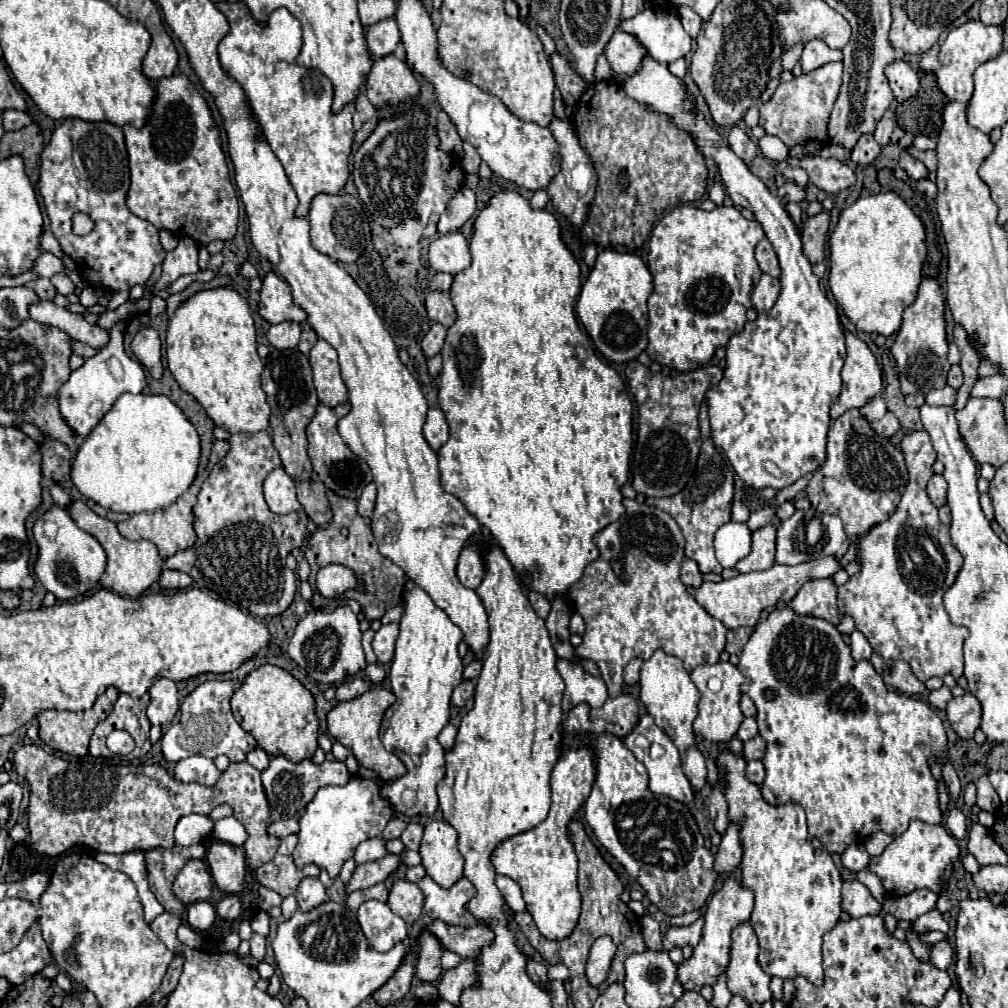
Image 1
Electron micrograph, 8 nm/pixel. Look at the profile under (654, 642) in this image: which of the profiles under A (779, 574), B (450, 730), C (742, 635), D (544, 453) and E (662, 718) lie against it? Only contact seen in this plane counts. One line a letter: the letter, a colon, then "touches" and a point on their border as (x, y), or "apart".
A: touches (704, 608)
B: apart
C: touches (725, 639)
D: touches (596, 547)
E: touches (669, 654)

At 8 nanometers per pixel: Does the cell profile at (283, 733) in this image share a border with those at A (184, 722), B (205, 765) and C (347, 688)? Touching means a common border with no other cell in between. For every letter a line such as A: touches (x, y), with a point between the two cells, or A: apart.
A: touches (236, 719)
B: apart
C: apart

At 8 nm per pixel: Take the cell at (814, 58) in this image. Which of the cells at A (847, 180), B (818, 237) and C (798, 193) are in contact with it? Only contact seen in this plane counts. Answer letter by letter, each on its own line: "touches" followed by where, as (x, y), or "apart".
A: apart
B: apart
C: apart

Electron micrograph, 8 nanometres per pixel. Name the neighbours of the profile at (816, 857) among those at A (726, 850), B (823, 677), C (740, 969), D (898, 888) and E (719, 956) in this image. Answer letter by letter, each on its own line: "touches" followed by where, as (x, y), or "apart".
A: touches (739, 840)
B: touches (805, 817)
C: touches (758, 948)
D: apart
E: touches (752, 894)

